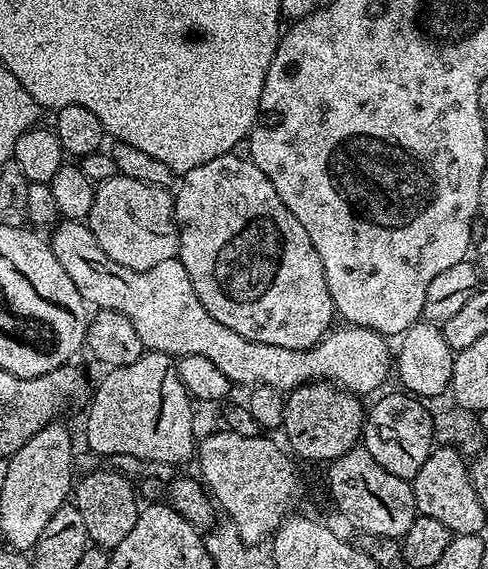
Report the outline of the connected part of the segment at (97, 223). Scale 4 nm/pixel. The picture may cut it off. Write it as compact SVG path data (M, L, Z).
M116 173L112 179L98 184L93 197L93 209L85 220L93 237L97 237L97 245L117 261L117 265L125 265L125 269L148 271L153 265L161 265L161 261L169 261L179 254L179 224L175 221L175 200L172 192L166 187L146 187L141 181L133 181L133 177L125 177Z

